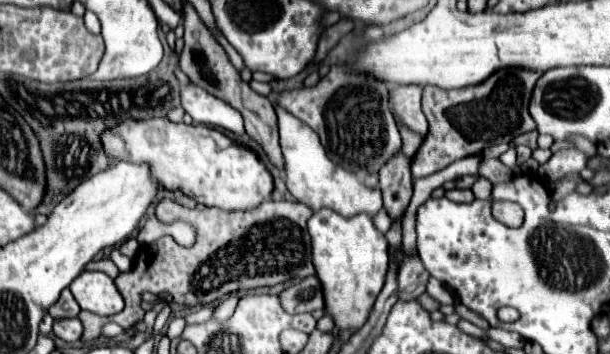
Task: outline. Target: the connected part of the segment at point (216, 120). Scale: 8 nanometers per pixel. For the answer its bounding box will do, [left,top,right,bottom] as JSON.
[181,84,245,134]

